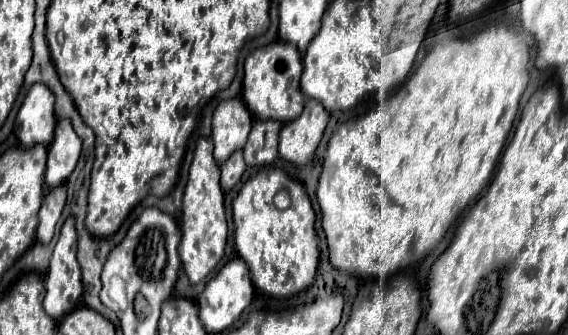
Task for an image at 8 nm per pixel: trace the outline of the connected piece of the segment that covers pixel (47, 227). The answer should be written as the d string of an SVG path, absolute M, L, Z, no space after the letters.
M60 185L58 189L48 191L48 195L44 197L42 209L40 209L40 225L36 231L36 241L38 243L50 243L52 235L54 235L54 227L62 215L66 203L66 187Z

